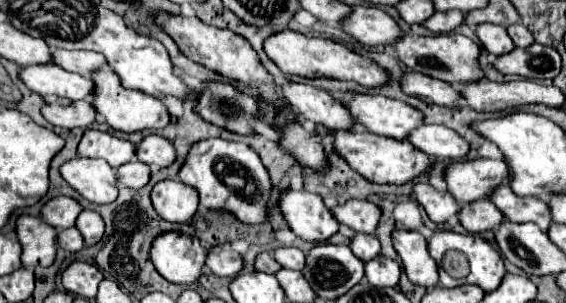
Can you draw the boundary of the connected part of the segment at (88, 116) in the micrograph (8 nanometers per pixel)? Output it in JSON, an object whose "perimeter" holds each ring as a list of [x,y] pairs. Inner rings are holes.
{"perimeter":[[[49,99],[47,105],[41,109],[43,117],[63,129],[87,129],[97,121],[97,111],[91,101],[65,101],[65,99]]]}

